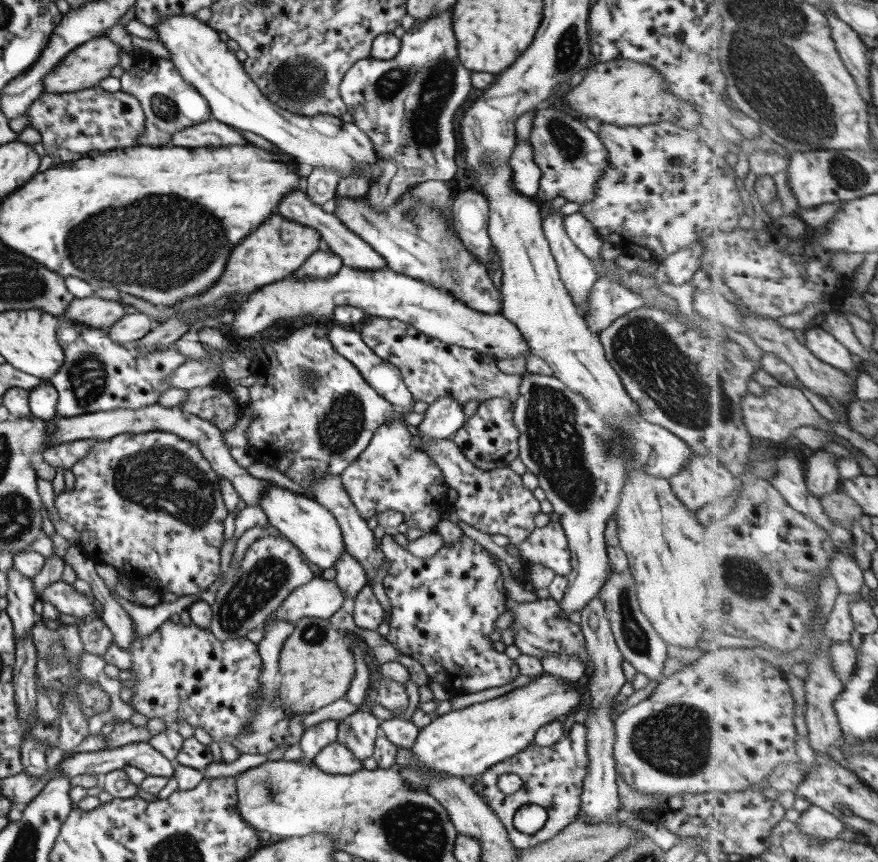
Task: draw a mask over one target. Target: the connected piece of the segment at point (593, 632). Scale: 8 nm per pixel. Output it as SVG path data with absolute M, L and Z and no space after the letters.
M598 596L593 600L588 602L588 605L582 608L581 615L582 620L580 620L580 627L584 636L584 642L586 645L586 652L588 653L589 666L591 666L592 679L590 680L590 686L588 690L590 691L590 698L592 699L592 704L588 710L589 716L584 721L586 729L588 729L588 734L586 734L586 741L588 741L588 757L590 757L590 762L588 762L588 774L584 776L583 790L581 794L581 809L586 818L582 821L586 824L600 824L608 823L610 816L614 816L614 812L620 809L620 797L618 797L618 785L616 785L616 768L615 760L613 755L613 746L615 741L615 722L612 715L613 707L616 707L615 698L622 689L622 686L626 684L626 679L624 678L624 673L622 671L623 656L615 643L615 637L612 633L610 627L610 620L608 619L608 614L606 607L604 607L604 602Z

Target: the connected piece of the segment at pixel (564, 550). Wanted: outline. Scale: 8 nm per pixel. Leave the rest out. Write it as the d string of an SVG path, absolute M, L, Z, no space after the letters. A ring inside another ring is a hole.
M554 516L546 526L536 527L517 546L521 552L521 561L526 565L540 564L564 577L572 573L572 554L567 536L560 521Z

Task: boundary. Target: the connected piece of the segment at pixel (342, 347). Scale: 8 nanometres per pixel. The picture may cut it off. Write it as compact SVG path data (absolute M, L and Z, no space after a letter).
M334 326L328 330L328 340L332 344L332 349L343 358L348 359L364 377L364 380L390 404L402 407L403 412L410 412L416 400L407 386L404 384L400 371L391 362L379 358L372 350L363 342L362 336L357 328L347 326Z

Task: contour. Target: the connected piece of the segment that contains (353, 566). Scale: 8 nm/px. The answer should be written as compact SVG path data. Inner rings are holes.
M346 550L333 567L336 570L335 584L345 600L355 600L358 592L367 586L367 577L362 566L347 554Z

